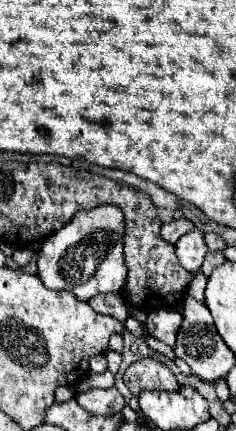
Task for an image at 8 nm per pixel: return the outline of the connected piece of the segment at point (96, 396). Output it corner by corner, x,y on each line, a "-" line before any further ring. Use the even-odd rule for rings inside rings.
116,388
86,390
78,394
76,400
80,402
80,406
84,406
92,414
114,414
126,406
124,396

